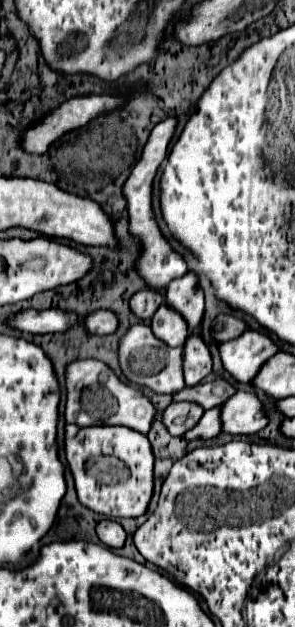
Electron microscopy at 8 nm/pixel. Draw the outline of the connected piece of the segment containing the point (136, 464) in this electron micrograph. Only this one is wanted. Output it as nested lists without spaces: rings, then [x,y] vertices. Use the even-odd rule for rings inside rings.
[[[67,425],[67,427],[65,427],[65,455],[67,455],[67,463],[69,463],[69,467],[71,467],[71,473],[73,473],[73,477],[75,477],[75,487],[77,487],[77,495],[79,495],[79,501],[81,501],[85,507],[89,507],[89,509],[91,509],[91,511],[95,511],[95,513],[101,513],[101,515],[105,515],[105,517],[115,517],[115,519],[119,519],[119,517],[137,519],[137,517],[141,517],[141,515],[147,511],[147,507],[149,507],[149,503],[151,503],[151,497],[153,497],[153,463],[155,463],[155,457],[153,457],[153,449],[151,449],[151,443],[149,443],[149,439],[147,439],[145,435],[141,435],[141,433],[133,431],[133,429],[127,429],[127,427],[103,427],[103,425],[101,425],[101,427],[77,427],[77,425]],[[89,459],[91,459],[91,461],[95,459],[95,473],[93,473],[93,471],[89,471]]]

